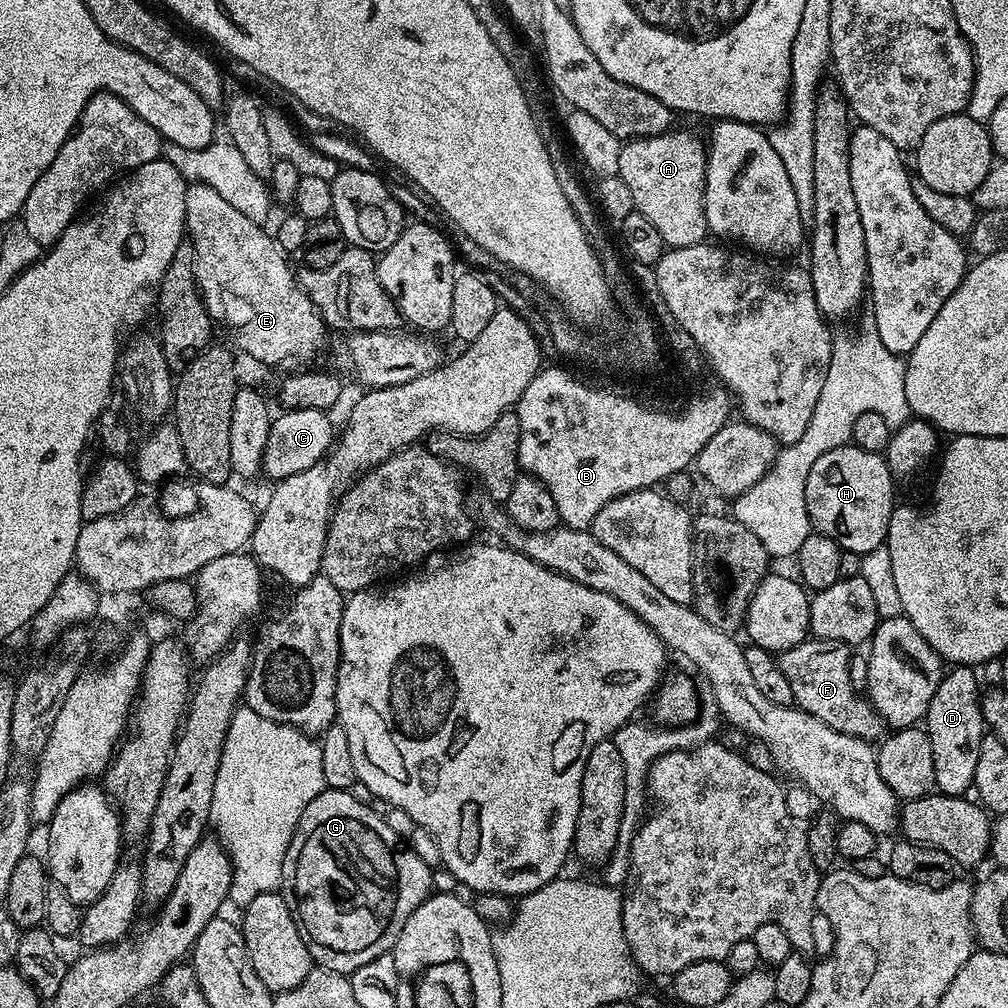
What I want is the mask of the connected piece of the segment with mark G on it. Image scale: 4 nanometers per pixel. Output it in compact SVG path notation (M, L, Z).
M325 790L318 793L314 802L310 802L310 806L302 810L302 818L296 823L296 829L292 835L292 841L288 843L282 866L282 895L289 910L292 911L296 925L300 928L302 942L306 942L306 950L319 967L341 974L351 974L354 970L358 970L358 966L366 966L366 962L374 962L374 958L378 958L383 952L392 952L396 947L397 938L402 934L402 926L406 926L410 914L414 914L414 910L418 910L420 903L428 899L433 891L433 869L428 868L427 862L418 853L411 852L396 837L395 830L374 809L367 808L358 797L352 795L351 791Z

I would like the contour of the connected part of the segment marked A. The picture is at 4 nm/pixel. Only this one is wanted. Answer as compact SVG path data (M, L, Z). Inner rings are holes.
M669 130L656 136L642 136L627 141L620 149L618 174L626 182L636 211L646 218L662 234L668 248L685 248L701 243L709 235L708 223L704 217L704 169L706 167L706 144L692 132Z

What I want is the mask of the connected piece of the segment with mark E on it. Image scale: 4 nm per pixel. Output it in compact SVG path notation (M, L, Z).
M199 182L188 184L186 202L187 231L196 247L196 283L213 321L229 324L240 335L240 344L256 360L264 364L284 364L287 360L308 360L324 344L326 323L312 297L300 287L294 272L288 269L285 253L271 235L263 232L255 220L246 218L242 210L234 210L218 190Z

